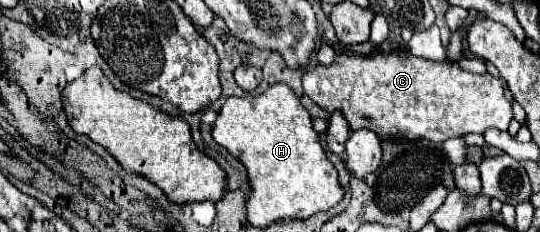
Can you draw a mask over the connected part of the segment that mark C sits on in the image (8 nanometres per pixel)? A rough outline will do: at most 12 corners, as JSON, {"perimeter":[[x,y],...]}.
{"perimeter":[[410,52],[340,54],[304,94],[352,130],[508,130],[504,84]]}

